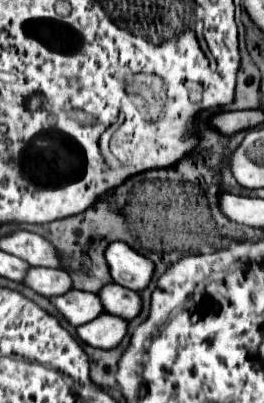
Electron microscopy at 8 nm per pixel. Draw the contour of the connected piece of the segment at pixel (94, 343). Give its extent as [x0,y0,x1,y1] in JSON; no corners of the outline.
[77,313,127,349]

